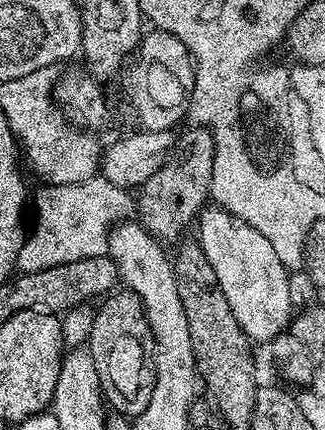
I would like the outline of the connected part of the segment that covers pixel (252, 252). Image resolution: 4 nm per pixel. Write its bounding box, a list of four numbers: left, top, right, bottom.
[198,209,294,343]

